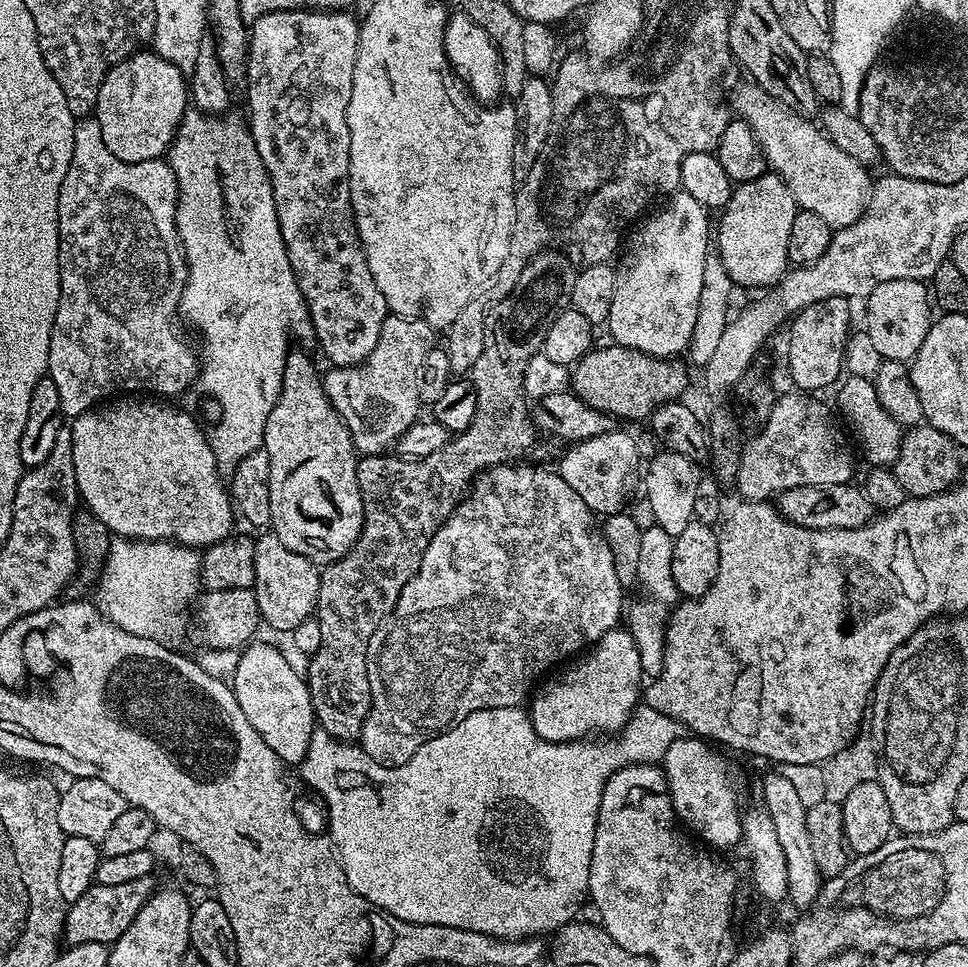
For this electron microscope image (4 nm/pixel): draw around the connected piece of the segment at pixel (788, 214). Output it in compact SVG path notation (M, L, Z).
M771 170L765 172L763 176L754 178L750 182L746 182L745 184L737 184L735 187L733 187L730 202L722 210L721 216L724 217L722 217L720 220L720 233L718 233L717 236L715 233L714 236L715 251L720 256L721 261L725 264L726 272L732 279L733 285L740 287L741 284L741 286L744 288L760 288L756 290L764 290L775 284L776 281L779 280L785 272L789 271L790 257L788 254L788 247L790 246L790 230L794 230L794 218L796 217L797 211L798 209L796 206L796 199L794 198L794 194L790 194L790 190L786 186L786 182L783 180L783 178L776 175L776 173Z

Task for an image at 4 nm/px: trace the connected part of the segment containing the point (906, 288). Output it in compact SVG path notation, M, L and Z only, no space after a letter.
M895 279L889 282L882 282L871 291L865 299L866 304L866 328L865 335L868 335L877 348L881 359L911 361L925 341L926 334L929 333L929 326L932 321L932 302L930 299L929 287L921 280Z

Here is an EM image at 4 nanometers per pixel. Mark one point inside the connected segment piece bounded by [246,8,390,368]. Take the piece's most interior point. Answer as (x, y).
(300, 65)

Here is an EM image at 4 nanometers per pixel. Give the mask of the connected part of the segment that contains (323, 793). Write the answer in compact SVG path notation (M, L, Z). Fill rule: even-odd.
M646 702L641 703L637 707L634 718L629 720L622 729L623 735L619 737L620 744L616 738L608 738L605 744L591 744L591 739L585 738L582 740L573 740L567 744L555 744L554 742L546 742L539 740L536 737L536 731L532 726L531 719L526 718L526 712L523 707L517 706L507 710L498 708L488 708L486 710L476 710L474 714L470 714L466 718L462 718L458 726L453 726L446 732L440 733L439 736L430 738L422 746L418 746L418 750L408 759L405 764L399 764L397 768L388 768L385 764L374 762L374 758L365 755L364 749L352 742L345 742L343 740L335 740L333 736L328 736L319 730L313 731L312 740L309 742L308 752L305 754L302 761L302 768L304 768L304 780L317 792L318 795L324 799L324 804L328 807L328 828L330 839L336 849L336 854L340 858L340 864L344 867L345 872L348 873L348 881L350 886L362 898L366 898L366 902L370 902L374 907L380 908L383 912L388 912L394 918L402 918L406 922L414 922L415 924L437 924L438 926L458 926L462 930L474 930L481 932L487 936L500 938L502 940L526 940L529 938L540 938L547 934L555 933L556 929L564 924L570 924L573 920L581 915L580 907L583 906L584 900L589 899L588 883L590 882L590 858L592 857L592 847L594 846L594 830L596 829L596 819L598 818L598 806L602 802L602 790L606 786L606 782L614 773L623 768L627 768L629 764L656 764L663 761L666 750L670 750L670 746L674 746L674 742L681 735L681 725L676 721L670 719L666 714L662 714L658 710L654 710Z

